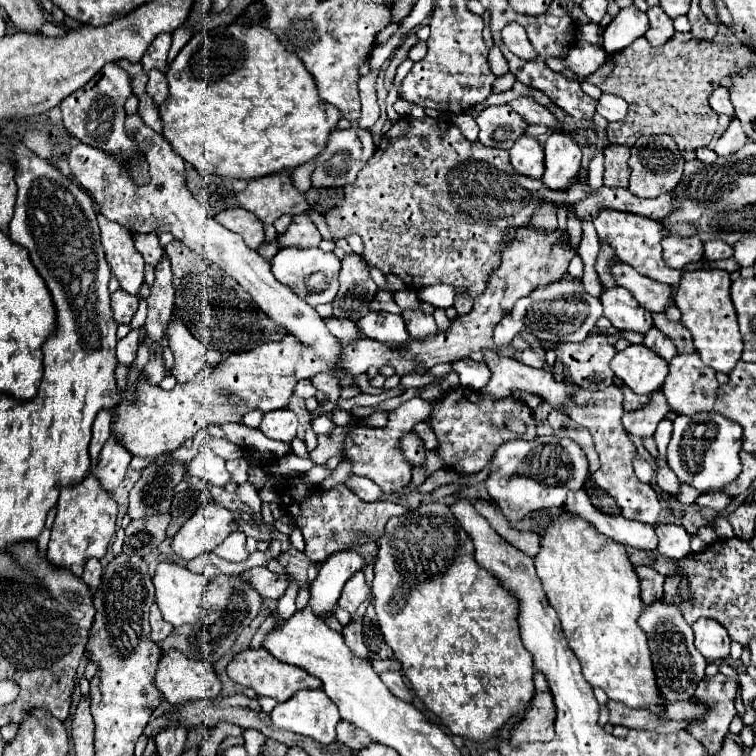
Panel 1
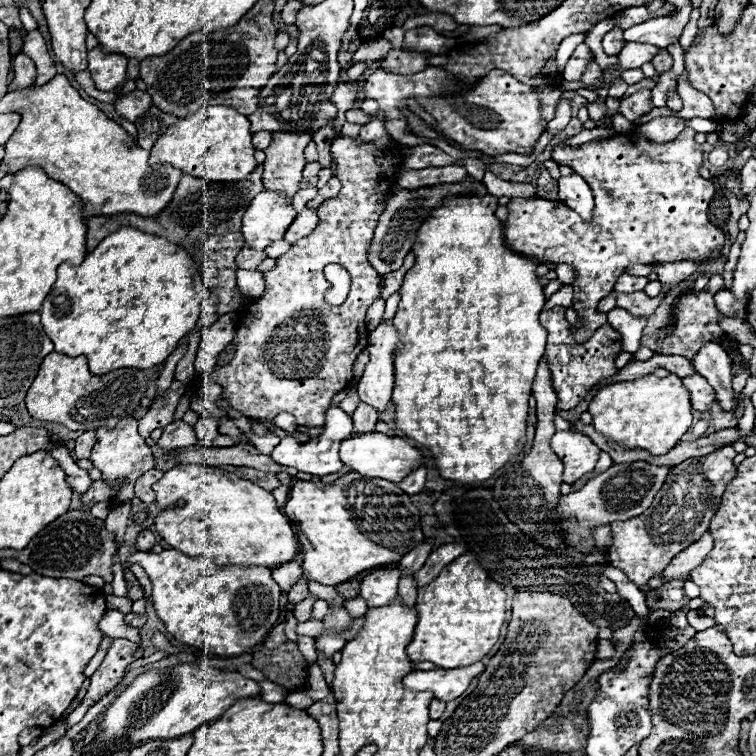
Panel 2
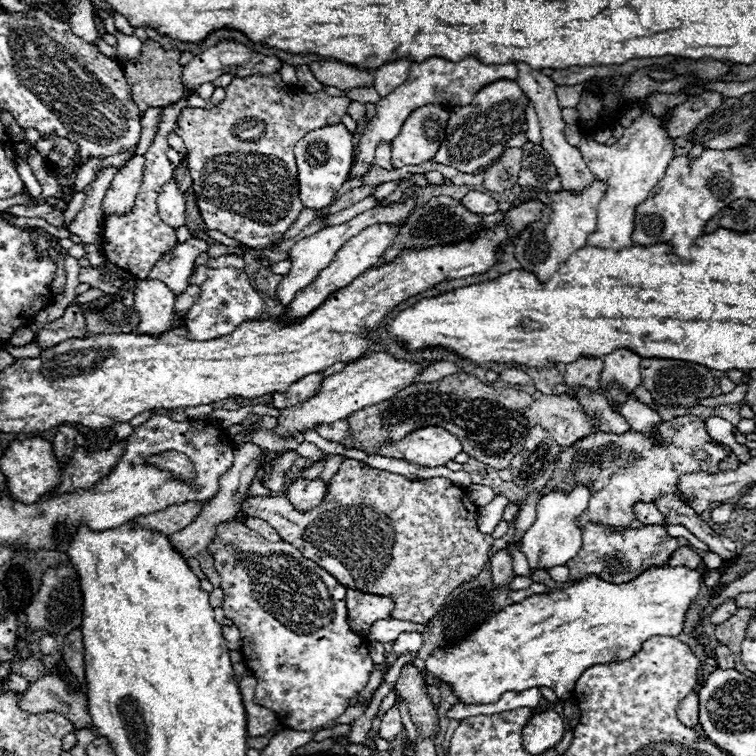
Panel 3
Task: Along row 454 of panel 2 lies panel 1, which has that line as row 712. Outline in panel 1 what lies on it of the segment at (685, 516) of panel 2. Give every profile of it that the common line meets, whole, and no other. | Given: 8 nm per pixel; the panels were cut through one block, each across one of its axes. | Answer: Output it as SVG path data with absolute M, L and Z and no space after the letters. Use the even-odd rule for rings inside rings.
M720 672L712 678L706 676L698 684L694 698L698 702L702 702L708 708L708 712L698 722L692 722L686 728L686 732L694 734L694 738L710 754L716 754L720 750L720 746L728 734L728 724L736 716L734 700L738 696L738 688L740 688L740 684L736 678L728 678Z

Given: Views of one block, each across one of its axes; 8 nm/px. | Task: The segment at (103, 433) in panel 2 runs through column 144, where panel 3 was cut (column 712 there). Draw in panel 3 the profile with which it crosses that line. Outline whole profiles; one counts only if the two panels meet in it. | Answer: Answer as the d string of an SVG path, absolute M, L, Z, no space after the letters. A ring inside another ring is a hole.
M692 414L664 422L660 426L660 436L662 446L652 446L652 442L638 432L626 432L622 436L594 434L578 440L560 456L558 470L554 472L548 486L538 494L530 494L528 502L520 506L516 516L516 540L520 540L522 534L534 524L536 502L554 486L568 492L576 482L592 484L590 504L578 518L580 528L586 522L630 528L630 522L634 520L632 506L636 502L652 502L660 494L678 494L682 498L682 494L676 490L678 476L688 472L718 472L718 464L726 456L726 450L722 446L716 446L708 436L704 420Z

